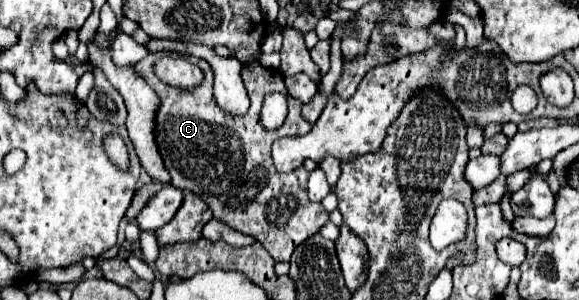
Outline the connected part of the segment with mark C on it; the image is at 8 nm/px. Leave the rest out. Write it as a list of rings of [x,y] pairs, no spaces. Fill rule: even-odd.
[[[148,52],[148,56],[140,60],[134,70],[150,88],[154,88],[160,98],[154,118],[154,132],[158,152],[172,178],[172,184],[180,190],[198,194],[210,206],[216,220],[236,228],[242,234],[254,236],[276,262],[288,262],[292,250],[306,238],[318,234],[330,218],[322,204],[308,202],[308,172],[298,168],[282,174],[274,168],[270,156],[270,146],[274,140],[282,136],[304,136],[310,132],[310,124],[300,114],[302,102],[288,94],[284,76],[280,76],[278,70],[268,70],[260,62],[248,62],[242,64],[242,80],[250,96],[250,110],[244,116],[230,116],[224,114],[214,102],[214,72],[206,60],[190,56],[190,60],[204,70],[206,80],[196,90],[180,92],[154,76],[152,64],[158,56],[164,56],[164,52]],[[270,92],[280,92],[288,100],[288,118],[284,126],[274,132],[266,132],[260,124],[262,100]]]

